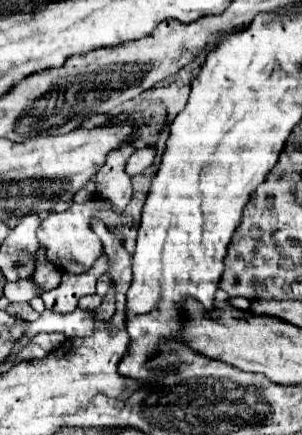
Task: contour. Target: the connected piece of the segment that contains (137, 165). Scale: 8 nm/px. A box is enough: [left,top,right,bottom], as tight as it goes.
[126,146,154,176]

